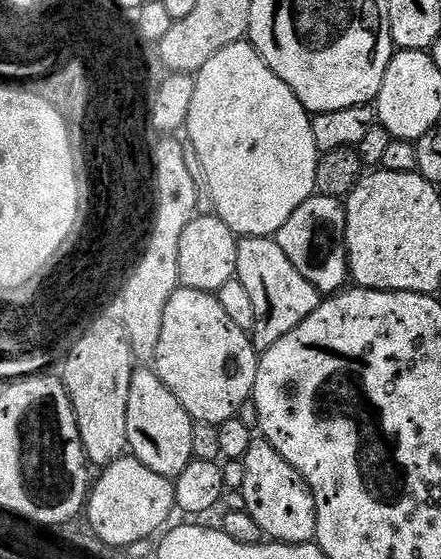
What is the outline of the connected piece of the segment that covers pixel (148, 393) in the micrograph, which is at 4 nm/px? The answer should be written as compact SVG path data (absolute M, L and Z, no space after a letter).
M136 368L132 371L130 380L130 404L126 407L126 432L128 433L128 450L131 457L136 458L150 472L158 472L163 478L176 479L194 460L192 449L194 448L194 419L182 408L178 396L166 388L166 384L159 378L152 368Z

